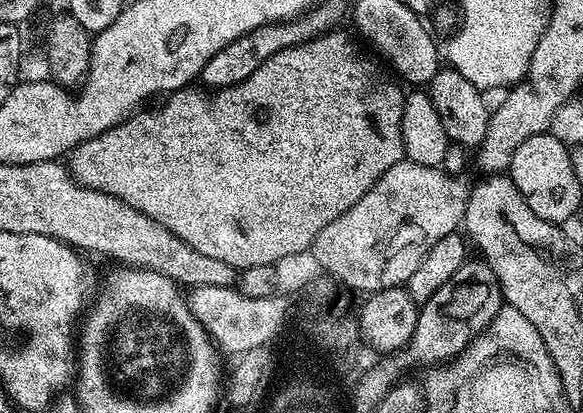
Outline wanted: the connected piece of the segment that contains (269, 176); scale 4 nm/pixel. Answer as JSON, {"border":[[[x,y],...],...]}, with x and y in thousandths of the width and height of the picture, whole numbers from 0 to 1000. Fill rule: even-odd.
{"border":[[[573,70],[547,94],[535,94],[525,104],[506,109],[499,119],[485,119],[431,186],[424,186],[408,201],[398,201],[395,211],[374,211],[369,228],[372,245],[365,245],[352,269],[352,337],[331,337],[324,351],[310,346],[307,332],[300,332],[300,346],[286,346],[286,361],[273,361],[273,395],[160,395],[160,337],[151,337],[148,346],[137,346],[127,356],[115,378],[115,407],[125,436],[141,443],[149,458],[175,462],[197,479],[209,482],[218,496],[244,511],[261,535],[271,538],[281,554],[292,557],[300,574],[328,593],[336,610],[348,613],[350,620],[369,622],[370,630],[389,632],[389,639],[408,651],[441,642],[463,642],[479,634],[492,615],[528,608],[535,593],[537,576],[557,545],[575,535],[592,508],[599,506],[633,458],[640,443],[650,438],[650,429],[671,409],[681,392],[695,385],[691,361],[691,332],[688,329],[688,286],[691,283],[691,254],[695,230],[667,191],[659,191],[647,174],[647,162],[631,143],[619,133],[619,123],[585,77],[585,70]]]}

